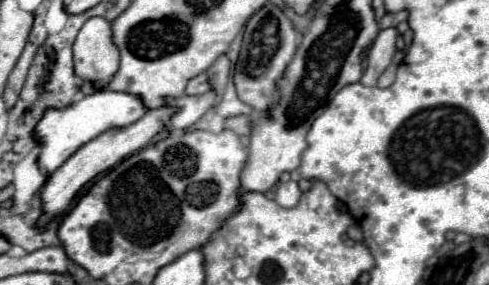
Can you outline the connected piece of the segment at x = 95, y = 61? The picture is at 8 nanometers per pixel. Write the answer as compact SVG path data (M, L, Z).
M92 17L74 41L74 71L80 79L104 87L118 71L120 53L112 43L112 25L104 17Z

